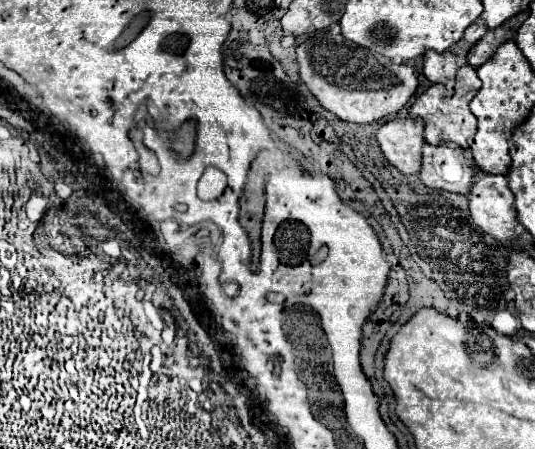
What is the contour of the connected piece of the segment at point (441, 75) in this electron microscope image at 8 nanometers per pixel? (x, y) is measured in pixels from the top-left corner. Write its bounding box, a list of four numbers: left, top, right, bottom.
[424,21,486,91]

